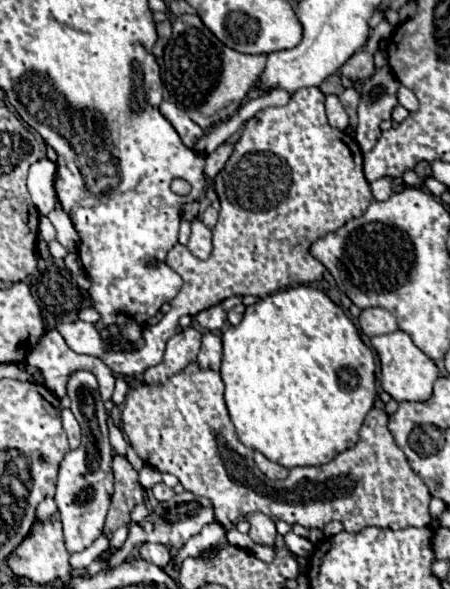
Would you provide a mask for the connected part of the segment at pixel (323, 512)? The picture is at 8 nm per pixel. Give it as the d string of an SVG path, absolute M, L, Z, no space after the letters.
M189 364L183 372L171 376L165 384L159 386L147 386L139 384L129 390L123 412L123 432L133 446L133 450L139 454L139 458L145 464L151 464L161 474L169 472L179 478L185 490L209 498L213 502L215 520L223 526L235 524L239 518L263 512L271 520L283 520L289 526L301 524L305 528L319 528L327 522L339 520L347 532L361 532L367 526L379 526L379 528L391 528L401 530L409 526L429 526L429 490L425 488L425 482L411 470L403 450L395 444L389 428L387 428L387 414L385 410L373 408L363 426L359 440L353 448L337 454L329 464L323 466L309 466L309 468L293 468L291 474L285 480L269 480L253 462L253 450L239 442L235 434L235 426L227 414L227 406L223 400L223 380L219 372L213 370L201 370L197 364Z

